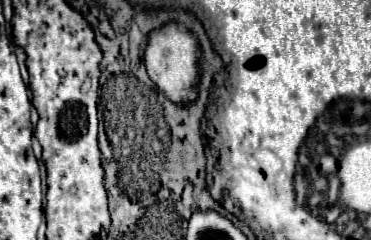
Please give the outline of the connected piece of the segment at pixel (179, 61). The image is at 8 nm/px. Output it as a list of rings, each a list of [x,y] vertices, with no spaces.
[[[166,25],[150,35],[146,53],[146,69],[152,81],[178,105],[196,97],[194,85],[198,83],[198,63],[200,63],[200,49],[198,41],[192,33],[180,31],[176,25]]]

